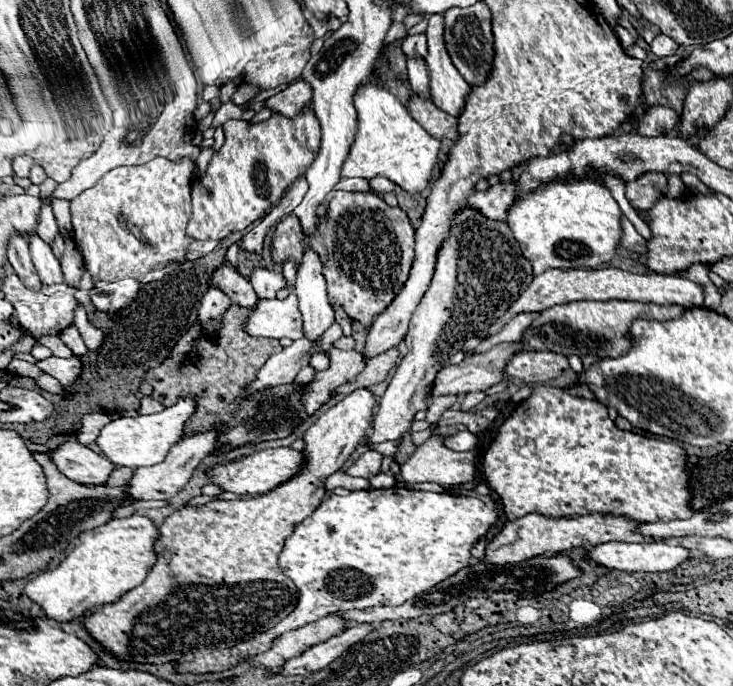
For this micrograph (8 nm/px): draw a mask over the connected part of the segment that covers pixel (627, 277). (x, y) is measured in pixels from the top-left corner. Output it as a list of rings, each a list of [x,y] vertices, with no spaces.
[[[608,267],[608,269],[548,269],[540,275],[536,275],[534,281],[528,285],[528,289],[520,295],[520,299],[498,321],[494,321],[482,335],[484,337],[496,335],[518,313],[540,313],[554,305],[574,303],[574,301],[612,301],[612,299],[656,303],[656,305],[680,305],[680,307],[688,309],[688,307],[700,307],[704,301],[704,295],[702,295],[700,285],[696,285],[690,279],[676,277],[676,275],[658,275],[658,273],[634,275],[634,273],[620,271],[616,267]]]

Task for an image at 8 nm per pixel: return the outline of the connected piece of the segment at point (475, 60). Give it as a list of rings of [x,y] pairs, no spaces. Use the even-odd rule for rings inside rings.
[[[482,1],[464,9],[448,9],[444,13],[444,41],[454,67],[470,87],[478,87],[488,79],[488,73],[492,73],[494,67],[494,35],[492,13]]]

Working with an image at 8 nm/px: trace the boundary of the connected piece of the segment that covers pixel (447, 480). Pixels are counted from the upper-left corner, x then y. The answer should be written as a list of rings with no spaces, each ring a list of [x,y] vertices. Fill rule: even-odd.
[[[434,427],[430,439],[416,449],[406,463],[400,467],[400,475],[407,483],[432,481],[442,487],[462,485],[474,479],[474,453],[458,453],[442,445],[442,437]]]

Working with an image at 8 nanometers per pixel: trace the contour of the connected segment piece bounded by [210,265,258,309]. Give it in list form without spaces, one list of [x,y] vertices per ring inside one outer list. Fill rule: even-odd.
[[[220,265],[214,271],[210,285],[218,285],[218,289],[222,289],[232,299],[232,303],[236,303],[240,307],[252,309],[258,301],[258,297],[254,293],[252,285],[248,283],[248,279],[227,265]]]

